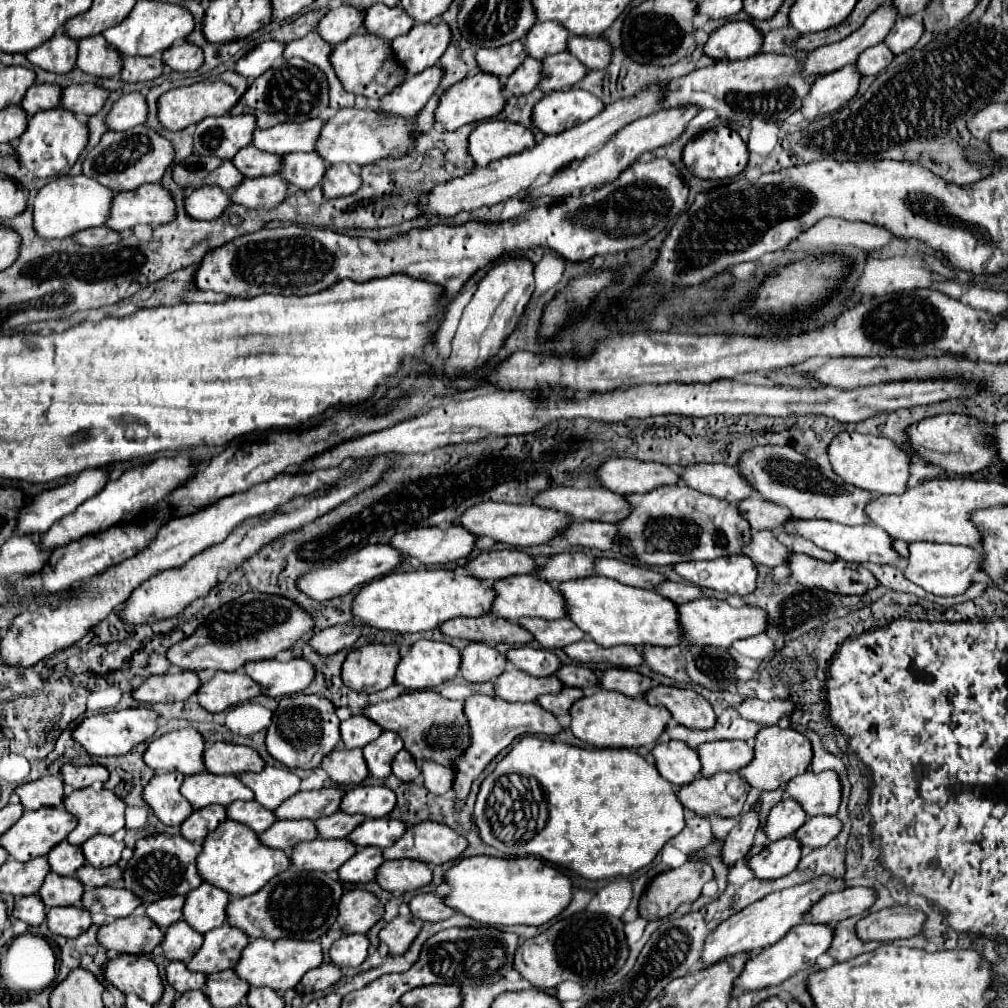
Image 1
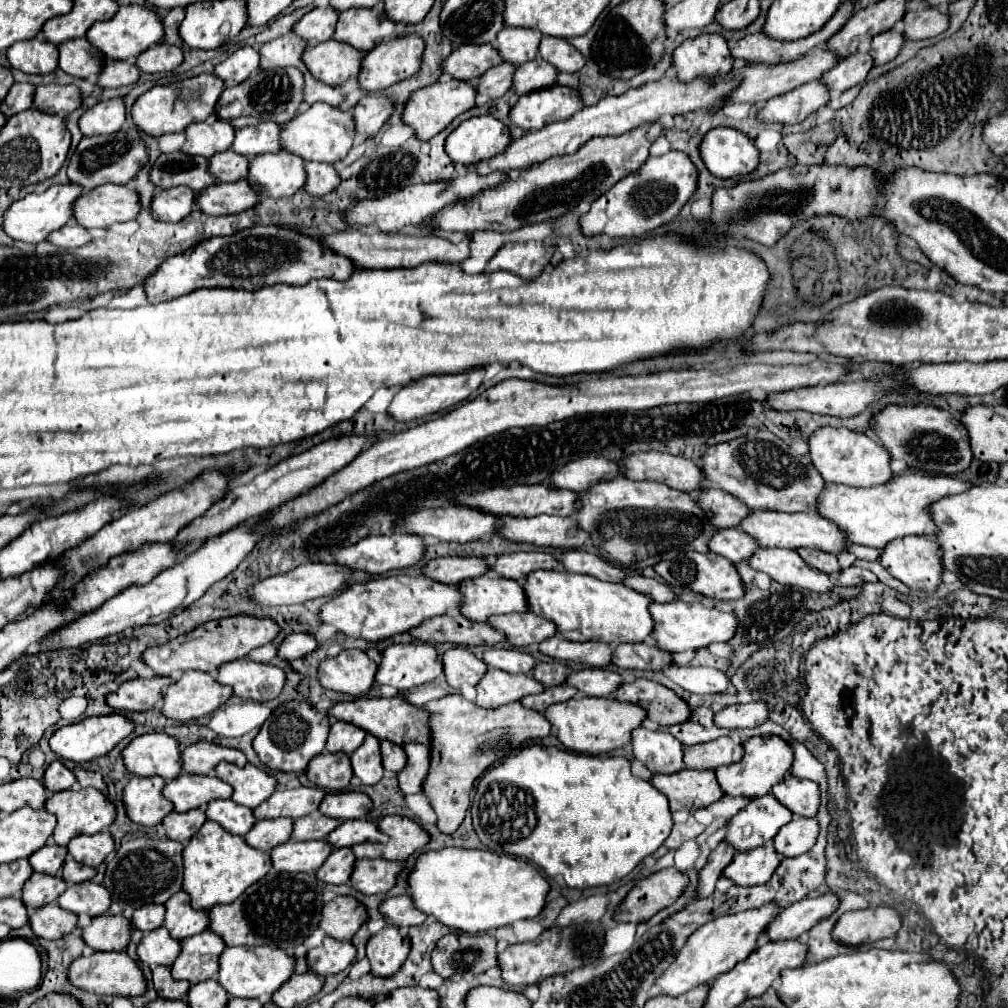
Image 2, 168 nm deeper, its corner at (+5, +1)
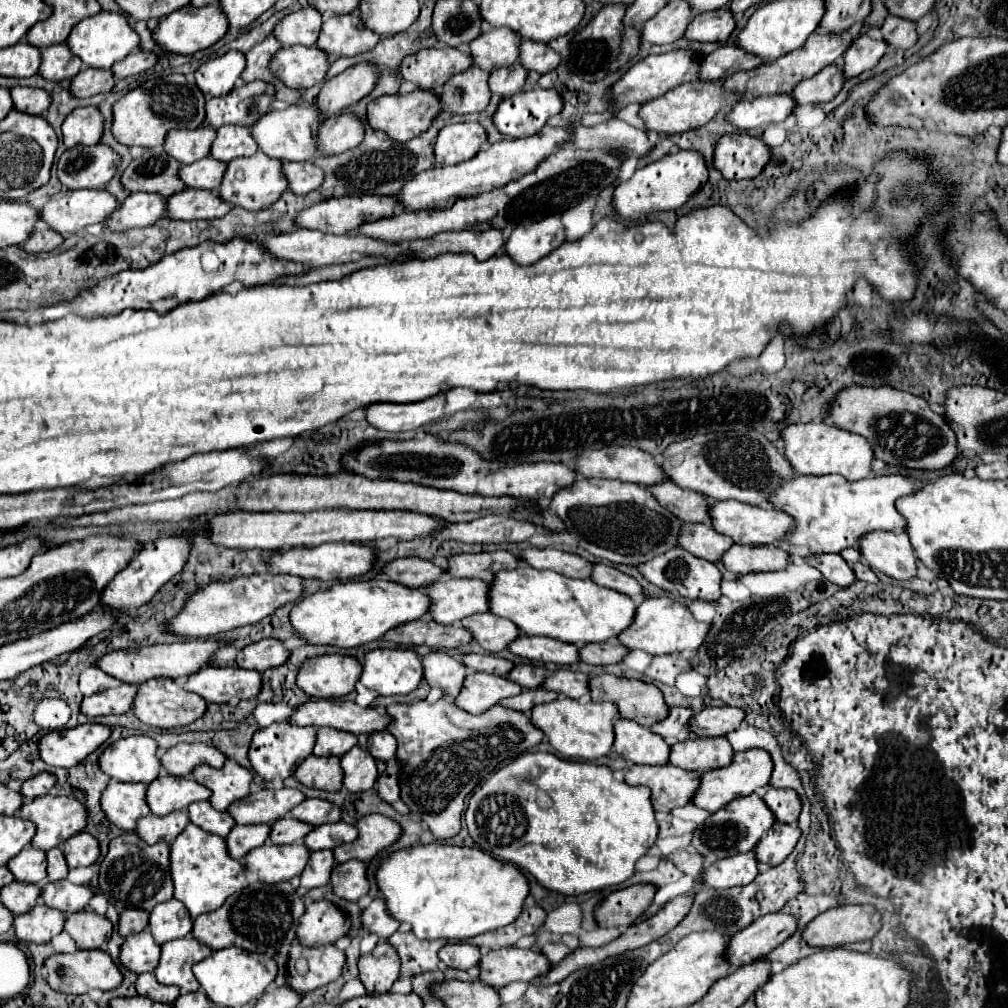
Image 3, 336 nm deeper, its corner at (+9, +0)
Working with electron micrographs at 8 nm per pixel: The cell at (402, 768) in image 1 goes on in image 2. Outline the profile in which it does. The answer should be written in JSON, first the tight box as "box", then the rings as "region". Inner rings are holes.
{"box":[380,740,408,774],"region":[[[384,740],[380,744],[380,748],[382,748],[382,764],[384,764],[384,768],[398,774],[400,768],[404,768],[404,764],[408,760],[404,756],[404,748],[402,746],[396,746],[396,744],[388,742],[388,740]]]}

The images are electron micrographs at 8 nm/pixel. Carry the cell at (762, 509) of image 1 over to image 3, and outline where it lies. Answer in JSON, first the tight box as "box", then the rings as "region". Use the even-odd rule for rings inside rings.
{"box":[646,479,710,523],"region":[[[664,479],[656,485],[650,485],[646,489],[650,489],[650,493],[656,497],[656,501],[660,501],[660,505],[670,509],[670,513],[680,517],[682,521],[710,523],[710,517],[708,517],[710,503],[704,495],[700,495],[696,491],[680,489],[676,483],[672,483],[668,479]]]}

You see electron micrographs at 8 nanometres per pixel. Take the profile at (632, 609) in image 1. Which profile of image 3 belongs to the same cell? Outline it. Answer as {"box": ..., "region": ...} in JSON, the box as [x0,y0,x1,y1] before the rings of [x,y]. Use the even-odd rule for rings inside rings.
{"box":[488,565,636,643],"region":[[[530,565],[500,571],[488,589],[490,613],[510,619],[524,635],[544,635],[564,643],[603,642],[622,633],[634,619],[636,605],[628,595],[600,587],[590,579],[570,579],[554,571],[536,571]]]}

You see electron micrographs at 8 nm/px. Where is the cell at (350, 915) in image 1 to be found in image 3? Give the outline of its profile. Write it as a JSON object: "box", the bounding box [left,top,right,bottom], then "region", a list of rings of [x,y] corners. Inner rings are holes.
{"box":[298,901,350,947],"region":[[[328,901],[306,903],[304,917],[300,917],[298,941],[304,947],[318,947],[334,943],[350,929],[350,921],[336,905]]]}

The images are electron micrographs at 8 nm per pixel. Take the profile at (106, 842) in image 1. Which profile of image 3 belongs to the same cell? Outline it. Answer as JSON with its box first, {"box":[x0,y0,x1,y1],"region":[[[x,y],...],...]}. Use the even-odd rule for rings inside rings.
{"box":[64,833,100,869],"region":[[[88,833],[72,835],[68,841],[64,841],[64,857],[70,869],[74,867],[88,867],[92,865],[100,855],[98,841]]]}

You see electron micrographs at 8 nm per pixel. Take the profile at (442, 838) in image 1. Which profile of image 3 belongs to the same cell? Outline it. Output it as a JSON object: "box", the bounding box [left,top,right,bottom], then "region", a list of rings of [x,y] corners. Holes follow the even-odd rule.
{"box":[334,815,400,863],"region":[[[364,815],[356,821],[358,827],[358,839],[348,845],[338,845],[334,849],[334,859],[338,863],[358,859],[358,861],[370,861],[362,857],[374,857],[378,851],[390,847],[400,837],[400,825],[396,825],[392,819],[384,815]]]}

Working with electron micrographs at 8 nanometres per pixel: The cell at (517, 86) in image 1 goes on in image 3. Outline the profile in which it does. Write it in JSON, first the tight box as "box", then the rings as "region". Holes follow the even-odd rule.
{"box":[436,69,490,115],"region":[[[466,69],[464,73],[448,79],[440,89],[436,89],[440,97],[442,111],[448,115],[468,115],[484,111],[490,101],[488,89],[488,73],[482,69]]]}

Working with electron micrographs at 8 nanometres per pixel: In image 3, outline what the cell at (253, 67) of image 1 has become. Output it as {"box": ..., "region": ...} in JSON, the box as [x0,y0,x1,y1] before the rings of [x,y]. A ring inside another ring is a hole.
{"box":[194,51,246,97],"region":[[[228,51],[222,57],[202,63],[194,71],[196,85],[204,95],[220,97],[234,87],[236,79],[244,71],[244,65],[246,65],[246,61],[240,51]]]}

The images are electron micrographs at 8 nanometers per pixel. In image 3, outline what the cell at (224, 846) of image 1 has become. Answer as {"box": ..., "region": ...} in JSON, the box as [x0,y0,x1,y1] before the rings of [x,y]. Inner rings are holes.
{"box":[170,823,248,919],"region":[[[188,823],[170,845],[170,873],[174,881],[174,899],[184,903],[192,919],[202,913],[216,911],[232,893],[248,887],[244,867],[228,855],[224,839],[204,833],[204,829],[198,829],[192,823]]]}

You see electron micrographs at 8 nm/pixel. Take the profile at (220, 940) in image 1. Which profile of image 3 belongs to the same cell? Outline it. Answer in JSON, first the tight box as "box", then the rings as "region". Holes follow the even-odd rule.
{"box":[154,937,212,993],"region":[[[194,937],[174,939],[160,945],[160,961],[154,969],[158,983],[176,985],[186,993],[196,991],[200,985],[192,973],[192,965],[208,957],[212,951],[200,945]]]}

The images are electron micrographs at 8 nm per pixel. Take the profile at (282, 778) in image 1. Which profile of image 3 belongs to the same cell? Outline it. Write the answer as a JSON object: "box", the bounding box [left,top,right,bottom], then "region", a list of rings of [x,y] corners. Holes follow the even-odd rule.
{"box":[192,759,252,811],"region":[[[226,759],[226,765],[222,765],[220,769],[198,765],[192,771],[192,777],[194,781],[198,781],[200,785],[212,791],[208,801],[216,811],[226,811],[230,803],[250,795],[252,775],[248,769],[244,769],[242,765],[236,765],[236,761],[232,759]]]}

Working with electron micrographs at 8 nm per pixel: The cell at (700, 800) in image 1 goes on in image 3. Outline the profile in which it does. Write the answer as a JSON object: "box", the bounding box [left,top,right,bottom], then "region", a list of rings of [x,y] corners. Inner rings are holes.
{"box":[624,765,700,811],"region":[[[634,765],[624,773],[624,781],[628,785],[646,785],[652,791],[652,807],[654,811],[672,811],[674,807],[688,805],[692,795],[700,785],[698,771],[686,771],[666,765]]]}

